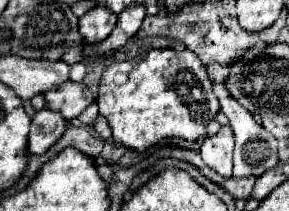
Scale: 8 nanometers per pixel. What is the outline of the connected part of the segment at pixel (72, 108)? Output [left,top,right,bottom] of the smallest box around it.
[45,82,93,120]

